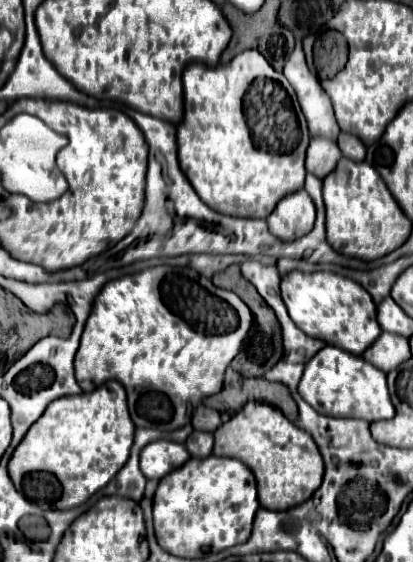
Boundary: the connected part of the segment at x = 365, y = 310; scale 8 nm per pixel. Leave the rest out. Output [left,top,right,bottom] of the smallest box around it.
[280,271,382,355]

